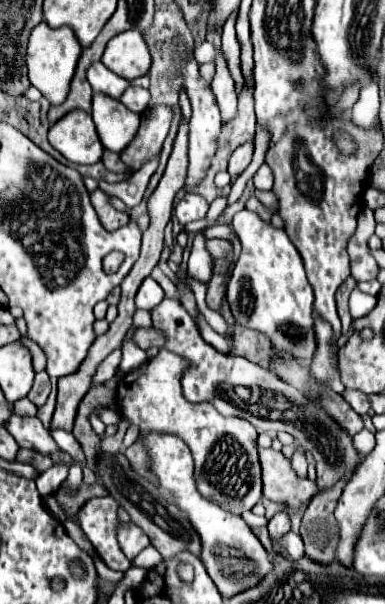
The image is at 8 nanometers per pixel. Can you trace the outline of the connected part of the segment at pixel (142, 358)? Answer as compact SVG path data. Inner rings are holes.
M126 339L122 343L122 361L120 361L120 373L130 373L134 369L138 369L142 363L148 361L146 351L142 351L136 343L132 343L130 339Z

